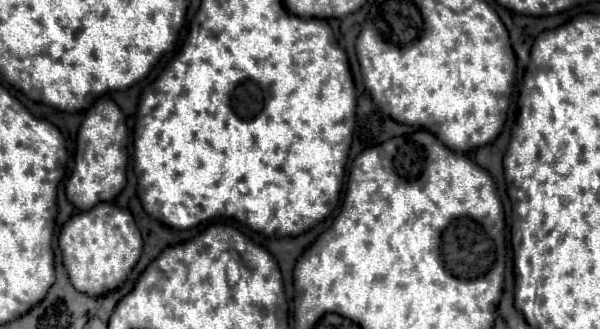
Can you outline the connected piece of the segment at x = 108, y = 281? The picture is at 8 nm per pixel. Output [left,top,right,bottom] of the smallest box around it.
[59,203,143,297]

